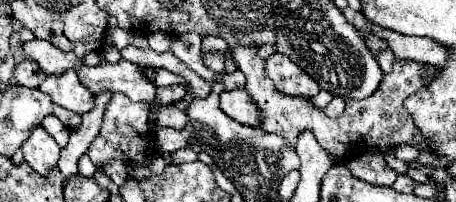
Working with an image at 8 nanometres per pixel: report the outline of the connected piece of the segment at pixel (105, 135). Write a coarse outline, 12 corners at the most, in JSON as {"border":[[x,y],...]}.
{"border":[[112,96],[88,148],[96,172],[110,160],[150,168],[146,102]]}

